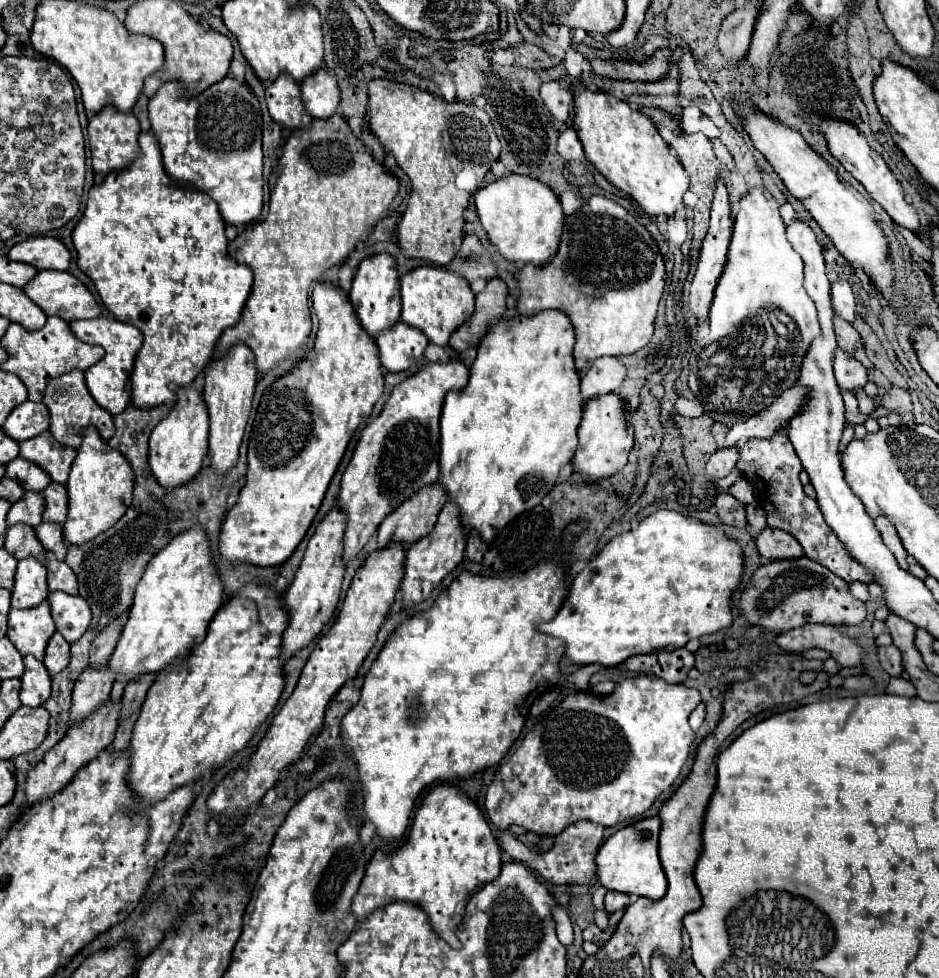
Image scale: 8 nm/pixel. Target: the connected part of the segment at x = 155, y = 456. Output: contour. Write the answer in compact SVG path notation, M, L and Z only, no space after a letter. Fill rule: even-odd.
M193 385L177 387L175 393L175 407L149 437L149 465L159 485L165 489L175 489L195 477L203 465L203 457L207 455L207 405L203 395Z

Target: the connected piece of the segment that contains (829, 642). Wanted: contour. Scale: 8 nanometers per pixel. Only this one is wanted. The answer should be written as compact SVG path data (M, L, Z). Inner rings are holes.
M807 623L799 629L791 629L787 633L777 635L777 645L787 653L803 653L807 649L819 647L829 651L843 667L855 667L863 659L863 649L849 637L843 637L831 625Z

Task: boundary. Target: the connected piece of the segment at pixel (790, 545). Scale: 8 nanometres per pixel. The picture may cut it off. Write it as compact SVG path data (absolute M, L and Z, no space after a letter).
M767 527L759 533L757 547L759 547L759 553L767 561L799 559L799 557L805 555L803 547L799 545L799 541L795 541L795 537L791 537L787 531L773 529L773 527Z

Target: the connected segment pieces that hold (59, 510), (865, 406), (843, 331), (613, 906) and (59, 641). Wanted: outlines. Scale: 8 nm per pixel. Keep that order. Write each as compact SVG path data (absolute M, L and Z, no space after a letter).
M51 483L45 491L45 513L43 513L43 521L55 521L55 523L63 523L67 519L67 505L69 505L69 497L67 497L67 487L61 483Z
M864 388L858 389L855 396L858 401L859 411L862 415L868 416L876 409L872 398L866 394Z
M841 317L833 319L835 325L835 333L837 333L837 343L845 353L851 353L851 357L855 355L857 343L859 343L859 333L853 329L853 325L849 325L847 321L843 321Z
M607 891L607 895L605 895L605 909L607 909L607 913L615 913L619 909L625 909L627 905L629 905L629 895L627 893Z
M55 633L47 645L47 651L45 651L45 667L49 671L49 675L57 675L59 671L63 671L67 665L69 665L69 643L63 639L61 633Z

